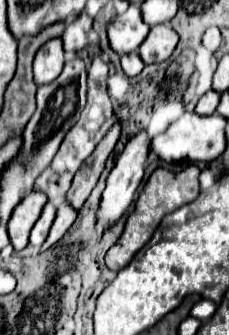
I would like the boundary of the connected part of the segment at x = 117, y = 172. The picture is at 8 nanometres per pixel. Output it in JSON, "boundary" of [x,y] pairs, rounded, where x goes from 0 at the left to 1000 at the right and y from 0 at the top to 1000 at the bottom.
{"boundary":[[[616,385],[598,403],[572,409],[537,457],[520,463],[502,499],[467,528],[467,558],[441,588],[432,618],[432,672],[476,678],[493,672],[572,612],[581,582],[633,522],[633,493],[659,457],[659,421],[642,391]]]}

